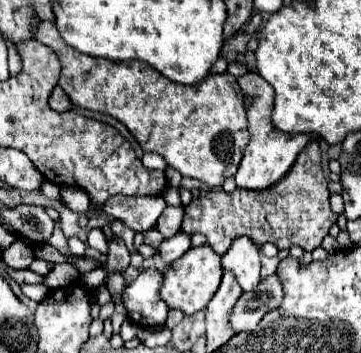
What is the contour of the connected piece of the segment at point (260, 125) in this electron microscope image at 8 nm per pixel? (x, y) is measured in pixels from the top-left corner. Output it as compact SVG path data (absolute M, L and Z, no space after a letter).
M247 72L241 78L237 78L243 94L253 96L253 104L247 108L247 120L249 120L249 134L251 140L245 148L241 166L235 174L237 180L237 188L245 188L245 190L263 190L273 186L281 176L285 176L289 172L289 168L293 166L297 154L305 148L305 144L311 140L309 134L287 134L287 132L279 132L275 130L275 126L271 124L271 110L273 110L273 88L269 82L265 82L257 72Z

